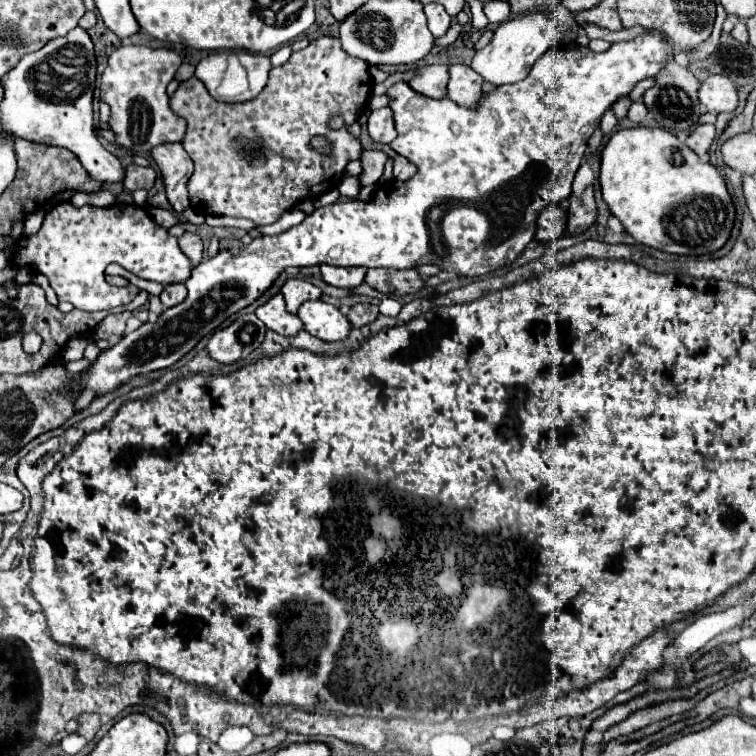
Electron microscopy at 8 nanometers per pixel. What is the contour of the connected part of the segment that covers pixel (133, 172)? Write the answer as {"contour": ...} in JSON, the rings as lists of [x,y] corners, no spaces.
{"contour":[[[136,164],[128,166],[128,172],[124,176],[124,192],[134,192],[136,188],[144,188],[150,190],[154,186],[154,170],[148,168],[140,168]]]}

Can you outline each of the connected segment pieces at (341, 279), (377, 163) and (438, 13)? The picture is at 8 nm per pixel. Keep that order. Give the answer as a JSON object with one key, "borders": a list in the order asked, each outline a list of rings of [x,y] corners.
{"borders":[[[[322,264],[320,272],[324,280],[338,288],[358,288],[364,282],[366,268],[332,268]]],[[[364,150],[360,156],[362,162],[362,174],[360,174],[360,186],[372,186],[378,184],[382,172],[384,172],[384,164],[386,164],[388,156],[380,150]]],[[[426,4],[424,12],[428,18],[428,28],[434,34],[434,38],[444,36],[446,30],[450,28],[450,16],[444,12],[444,8],[440,8],[438,4]]]]}

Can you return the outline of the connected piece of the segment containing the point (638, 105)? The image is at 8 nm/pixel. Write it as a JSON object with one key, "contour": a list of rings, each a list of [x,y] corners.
{"contour":[[[634,102],[632,106],[630,106],[630,112],[628,112],[628,118],[632,120],[632,122],[636,122],[636,124],[642,124],[644,122],[644,118],[646,118],[646,106],[642,104],[642,102]]]}

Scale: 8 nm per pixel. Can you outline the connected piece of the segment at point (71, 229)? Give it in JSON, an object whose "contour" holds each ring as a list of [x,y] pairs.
{"contour":[[[60,202],[44,216],[42,228],[36,234],[20,236],[12,254],[12,264],[44,274],[60,302],[70,302],[84,312],[112,310],[130,304],[140,292],[138,286],[116,288],[104,280],[104,268],[112,262],[139,278],[164,286],[186,282],[194,268],[180,250],[178,238],[170,236],[166,228],[160,228],[146,208],[134,204],[76,208],[72,202]]]}

